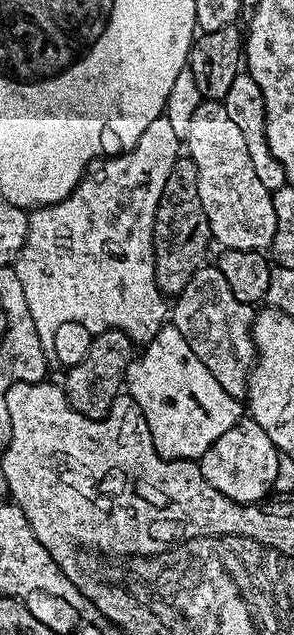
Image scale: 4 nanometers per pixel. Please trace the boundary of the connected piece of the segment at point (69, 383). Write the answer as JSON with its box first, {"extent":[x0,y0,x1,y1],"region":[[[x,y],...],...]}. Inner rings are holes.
{"extent":[64,330,134,421],"region":[[[122,330],[101,331],[93,336],[88,347],[88,355],[84,355],[80,363],[69,366],[65,370],[64,388],[68,403],[80,415],[101,421],[110,410],[110,404],[120,396],[126,380],[126,368],[134,358],[134,342]]]}

